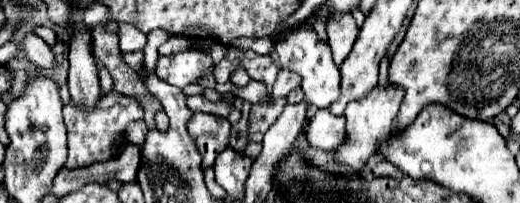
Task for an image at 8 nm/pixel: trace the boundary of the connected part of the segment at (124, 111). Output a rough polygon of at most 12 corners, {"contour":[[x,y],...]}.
{"contour":[[113,91],[91,111],[63,109],[65,167],[113,157],[125,127],[143,119],[135,99]]}

